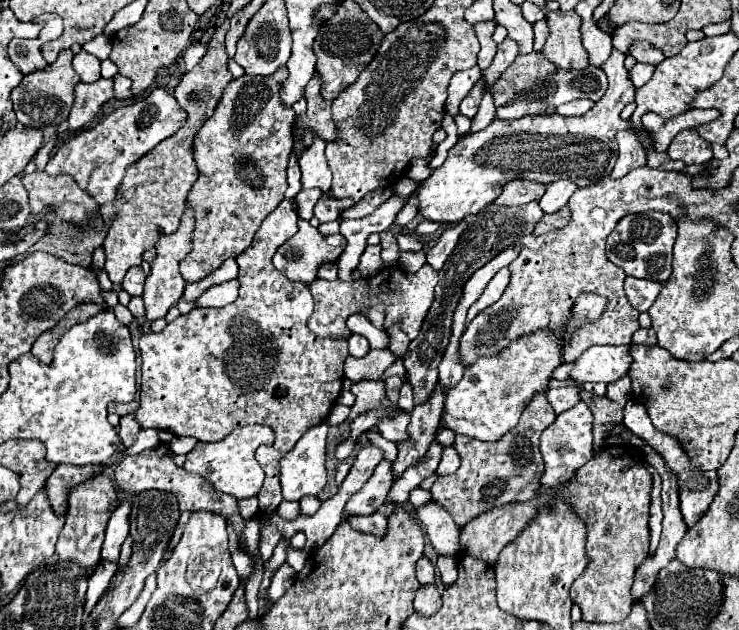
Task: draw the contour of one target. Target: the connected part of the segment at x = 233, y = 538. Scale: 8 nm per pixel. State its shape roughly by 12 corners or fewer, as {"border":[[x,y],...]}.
{"border":[[227,524],[233,564],[243,578],[253,570],[251,560],[237,548],[237,534]]}

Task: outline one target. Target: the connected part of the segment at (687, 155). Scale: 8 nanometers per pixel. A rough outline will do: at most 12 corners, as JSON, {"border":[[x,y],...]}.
{"border":[[695,128],[675,134],[671,160],[701,164],[713,158],[711,144]]}

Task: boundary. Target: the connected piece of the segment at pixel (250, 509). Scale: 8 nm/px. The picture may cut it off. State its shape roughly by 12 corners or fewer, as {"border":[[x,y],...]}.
{"border":[[257,496],[241,500],[245,520],[259,512]]}

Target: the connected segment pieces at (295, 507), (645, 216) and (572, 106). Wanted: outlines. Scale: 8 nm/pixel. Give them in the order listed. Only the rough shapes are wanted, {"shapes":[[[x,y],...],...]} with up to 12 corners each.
{"shapes":[[[283,500],[277,514],[285,520],[299,516],[299,502]],[[629,214],[607,238],[607,258],[633,278],[665,282],[677,222]],[[576,99],[561,104],[557,112],[563,116],[583,116],[595,102]]]}

